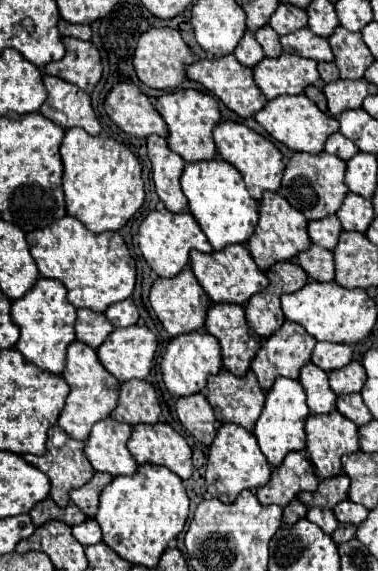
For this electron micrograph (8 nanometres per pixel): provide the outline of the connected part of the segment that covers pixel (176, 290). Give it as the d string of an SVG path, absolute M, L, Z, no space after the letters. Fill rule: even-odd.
M186 268L186 270L182 270L182 274L174 276L174 278L158 278L150 290L150 304L152 304L158 320L166 328L166 332L170 336L180 336L180 334L188 334L188 332L196 332L196 330L204 328L206 310L210 308L210 298L198 284L194 272L190 268Z

